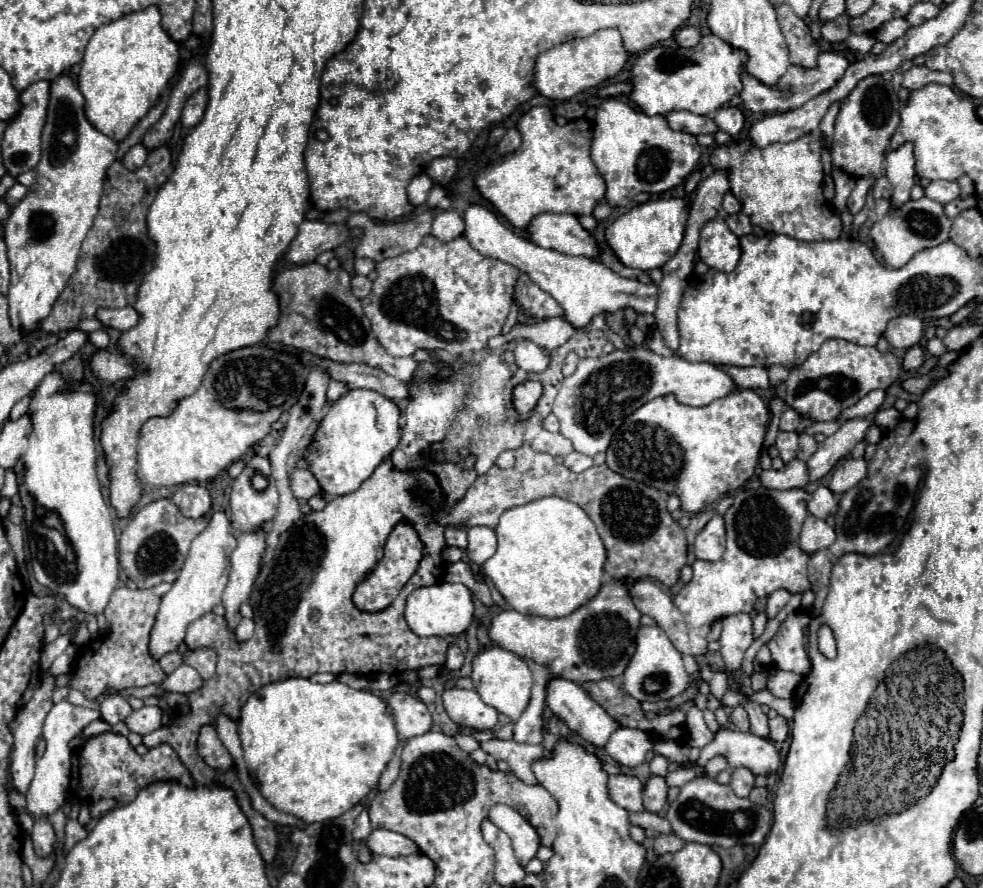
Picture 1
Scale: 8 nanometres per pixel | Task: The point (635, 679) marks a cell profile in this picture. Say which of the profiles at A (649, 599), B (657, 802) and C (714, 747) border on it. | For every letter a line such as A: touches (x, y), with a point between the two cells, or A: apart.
A: touches (669, 639)
B: apart
C: apart

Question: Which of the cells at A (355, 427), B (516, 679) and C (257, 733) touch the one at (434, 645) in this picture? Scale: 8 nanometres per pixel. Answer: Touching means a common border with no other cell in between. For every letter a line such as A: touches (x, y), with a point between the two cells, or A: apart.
A: touches (361, 482)
B: apart
C: touches (264, 685)

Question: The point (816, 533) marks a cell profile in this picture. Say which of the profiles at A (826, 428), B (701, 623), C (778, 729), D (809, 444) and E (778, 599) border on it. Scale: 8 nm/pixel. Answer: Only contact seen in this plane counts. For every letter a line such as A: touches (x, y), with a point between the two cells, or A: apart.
A: apart
B: touches (799, 537)
C: apart
D: apart
E: apart

